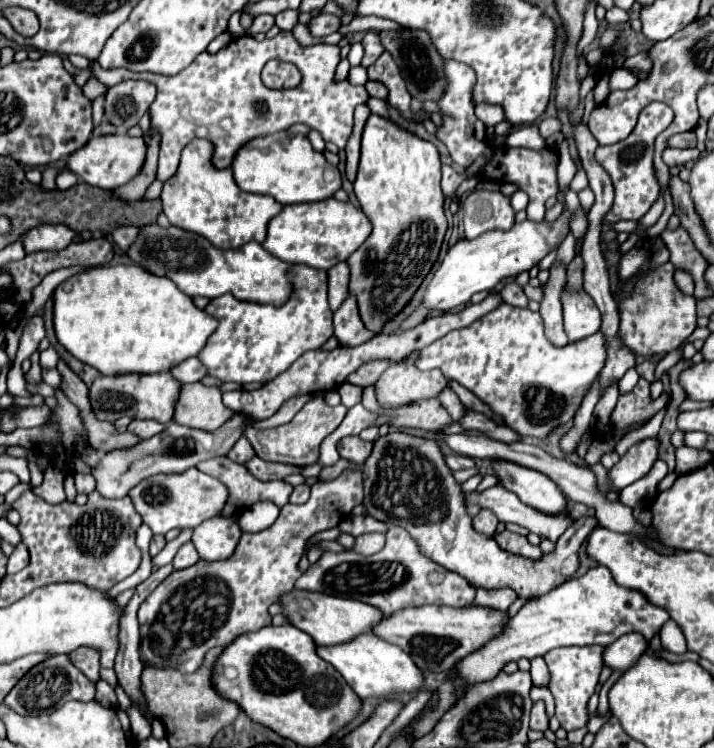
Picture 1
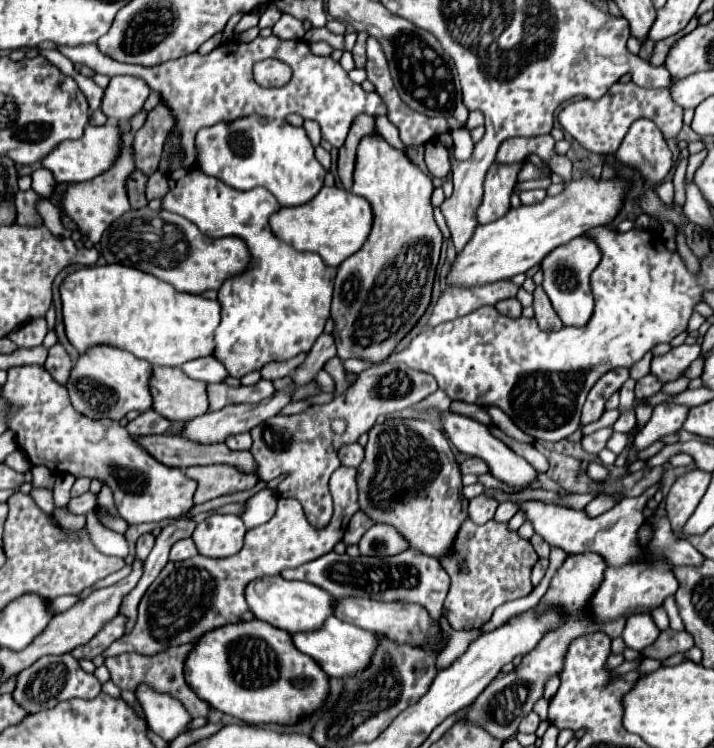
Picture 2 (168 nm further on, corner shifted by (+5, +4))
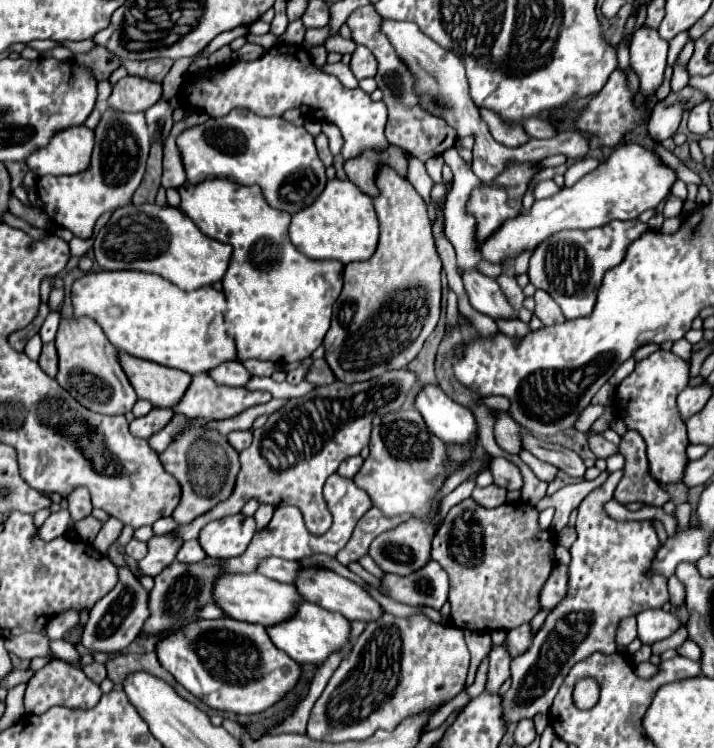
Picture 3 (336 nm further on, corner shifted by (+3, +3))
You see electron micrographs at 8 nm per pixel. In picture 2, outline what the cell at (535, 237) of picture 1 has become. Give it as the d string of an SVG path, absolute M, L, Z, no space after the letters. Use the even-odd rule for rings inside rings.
M582 177L568 183L556 197L546 197L536 205L520 205L498 221L478 225L466 247L454 257L446 283L450 287L480 287L526 273L530 267L540 265L552 249L580 237L592 227L610 223L622 207L626 189L628 183L620 179L596 181L592 177Z

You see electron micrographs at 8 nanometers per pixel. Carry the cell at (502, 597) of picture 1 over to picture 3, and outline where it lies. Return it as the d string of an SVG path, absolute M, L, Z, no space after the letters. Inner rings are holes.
M468 498L468 500L462 500L460 504L452 506L448 516L440 524L440 530L434 536L434 542L432 542L432 560L436 560L448 572L448 576L450 576L450 596L448 596L448 602L452 606L450 618L454 622L454 626L458 626L462 630L474 630L474 632L492 632L492 630L512 630L512 628L516 628L520 624L530 622L540 612L540 590L544 588L544 584L550 578L550 572L552 572L552 568L556 564L554 546L556 544L554 544L554 538L552 538L552 530L540 528L540 524L538 524L538 510L532 504L526 504L526 502L508 502L508 504L502 504L502 506L496 506L496 508L482 508L478 502Z

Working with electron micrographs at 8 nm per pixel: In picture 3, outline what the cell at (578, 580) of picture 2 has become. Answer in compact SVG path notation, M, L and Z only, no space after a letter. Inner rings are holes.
M622 472L610 474L608 480L600 488L592 490L578 508L578 520L576 520L578 540L570 548L572 562L568 566L570 568L568 596L550 612L544 626L534 636L530 650L524 656L512 660L512 686L502 696L504 698L504 716L506 716L508 724L516 724L520 718L534 718L536 714L546 714L550 710L552 700L554 700L564 676L568 674L570 666L586 660L594 652L604 652L604 654L616 652L614 636L616 636L618 622L622 618L638 616L640 612L644 612L648 608L662 608L662 604L670 600L670 594L666 588L666 578L650 572L650 566L660 548L654 524L650 520L614 522L604 512L604 504L608 500L612 500L614 488L620 482L620 476L622 476Z

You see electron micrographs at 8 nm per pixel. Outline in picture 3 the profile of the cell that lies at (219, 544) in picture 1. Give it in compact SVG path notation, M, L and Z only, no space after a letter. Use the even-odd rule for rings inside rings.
M224 516L202 528L200 546L210 558L234 558L244 554L254 534L256 522L252 516Z

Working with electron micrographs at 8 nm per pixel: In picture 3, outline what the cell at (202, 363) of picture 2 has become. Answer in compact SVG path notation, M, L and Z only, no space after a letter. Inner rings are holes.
M228 362L224 366L220 364L220 368L214 368L210 376L218 384L226 384L226 386L246 386L248 380L252 378L252 374L240 362Z

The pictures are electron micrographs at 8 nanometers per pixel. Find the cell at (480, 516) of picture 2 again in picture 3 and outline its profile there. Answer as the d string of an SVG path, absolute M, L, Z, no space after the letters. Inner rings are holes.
M496 484L486 486L486 488L478 488L478 486L476 486L474 492L472 492L472 498L474 498L478 504L482 504L484 508L496 508L496 506L500 506L500 504L506 502L506 492L508 492L508 490L496 486Z

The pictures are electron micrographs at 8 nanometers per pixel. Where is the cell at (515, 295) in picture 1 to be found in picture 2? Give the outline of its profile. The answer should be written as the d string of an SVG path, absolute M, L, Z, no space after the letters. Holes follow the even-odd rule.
M510 297L510 299L502 299L496 303L496 309L502 313L502 315L510 315L510 317L518 317L522 313L522 305L516 297Z

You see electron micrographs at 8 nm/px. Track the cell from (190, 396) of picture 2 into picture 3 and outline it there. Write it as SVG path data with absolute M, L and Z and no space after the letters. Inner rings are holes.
M118 352L118 360L132 382L136 396L150 400L156 408L172 408L172 404L184 396L184 388L188 388L190 376L180 370L164 368L156 362L142 360L126 352Z

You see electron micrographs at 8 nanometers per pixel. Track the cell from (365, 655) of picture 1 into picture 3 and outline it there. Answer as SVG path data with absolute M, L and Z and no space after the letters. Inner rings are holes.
M302 600L294 612L294 616L290 616L290 620L278 622L270 628L266 628L272 644L276 644L276 648L284 650L292 660L296 662L306 662L306 664L314 664L320 666L332 652L340 650L346 642L348 642L348 634L350 634L350 622L340 616L338 612L328 612L312 602Z

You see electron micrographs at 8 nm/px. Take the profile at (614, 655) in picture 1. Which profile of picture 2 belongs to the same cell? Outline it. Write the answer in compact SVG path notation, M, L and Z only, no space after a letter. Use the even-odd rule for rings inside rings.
M634 615L626 621L626 627L622 631L622 641L626 647L642 651L644 647L652 645L658 637L658 629L650 615Z

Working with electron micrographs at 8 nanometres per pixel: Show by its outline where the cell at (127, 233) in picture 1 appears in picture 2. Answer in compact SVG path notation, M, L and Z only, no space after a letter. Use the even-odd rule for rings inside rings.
M122 125L122 131L124 131L124 153L122 157L118 159L118 163L114 163L114 167L106 173L106 175L100 175L98 179L92 179L92 181L86 181L86 183L74 183L68 187L66 191L66 197L62 197L62 207L66 211L66 215L78 223L78 227L88 235L88 239L92 243L98 243L104 235L104 231L116 221L120 219L126 211L130 211L130 203L128 203L128 197L126 197L126 189L124 189L124 183L126 183L126 175L130 175L130 171L134 169L134 161L132 161L132 133L130 133L130 125Z

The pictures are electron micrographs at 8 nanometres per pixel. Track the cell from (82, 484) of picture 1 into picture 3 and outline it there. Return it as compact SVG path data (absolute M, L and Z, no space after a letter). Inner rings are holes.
M76 488L72 496L68 496L68 510L74 522L80 522L82 518L90 516L92 512L92 502L90 502L90 492L86 488Z

